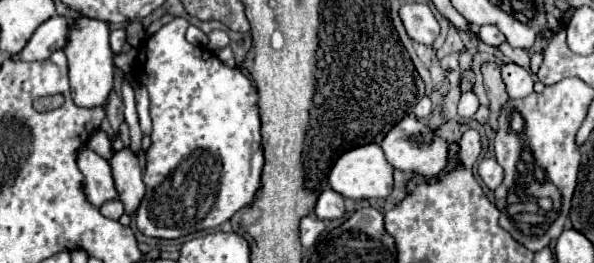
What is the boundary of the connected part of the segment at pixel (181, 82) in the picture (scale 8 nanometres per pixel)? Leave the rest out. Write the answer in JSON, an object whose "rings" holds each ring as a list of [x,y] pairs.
{"rings":[[[175,17],[163,25],[143,45],[143,75],[149,91],[149,113],[153,121],[149,163],[149,201],[137,209],[137,227],[147,237],[177,239],[195,231],[219,227],[239,209],[247,207],[261,185],[263,149],[259,133],[257,91],[247,75],[237,67],[221,63],[207,47],[193,45],[185,39],[189,21]]]}

